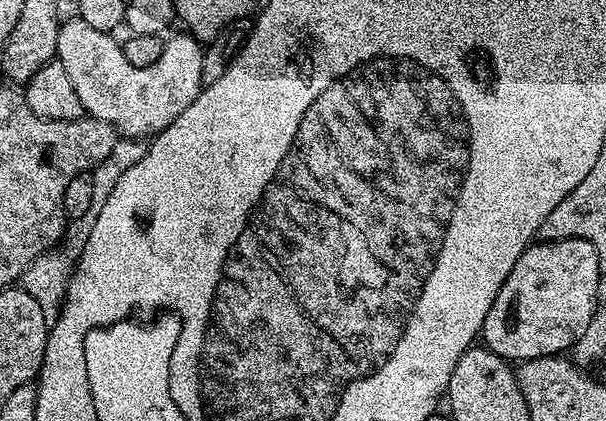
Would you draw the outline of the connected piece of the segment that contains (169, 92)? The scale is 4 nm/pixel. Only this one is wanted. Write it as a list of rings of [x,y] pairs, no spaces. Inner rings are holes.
[[[79,17],[71,22],[63,22],[58,27],[57,61],[64,64],[64,72],[68,72],[69,78],[72,79],[72,88],[76,88],[76,96],[80,96],[82,109],[89,117],[104,120],[104,124],[117,130],[126,140],[146,140],[157,136],[164,128],[171,126],[176,116],[180,116],[180,112],[184,112],[184,108],[188,108],[188,104],[192,104],[192,100],[196,100],[196,96],[204,89],[203,43],[189,32],[182,32],[175,38],[167,37],[160,52],[160,60],[156,60],[156,64],[148,68],[136,68],[136,64],[128,64],[119,39],[114,37],[113,33],[105,34],[92,28],[92,24]]]

